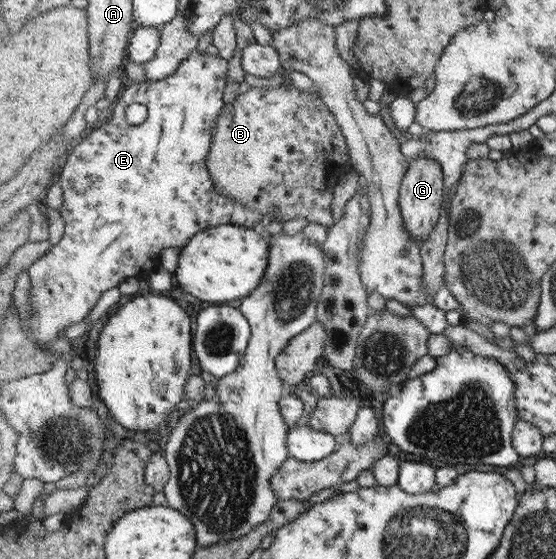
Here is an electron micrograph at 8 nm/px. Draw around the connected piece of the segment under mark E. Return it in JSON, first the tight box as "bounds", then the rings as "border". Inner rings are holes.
{"bounds":[28,51,262,348],"border":[[[194,51],[193,55],[185,60],[178,72],[170,78],[161,80],[155,83],[153,80],[144,82],[132,82],[128,88],[122,93],[122,97],[117,100],[117,106],[114,109],[114,114],[107,123],[104,123],[100,128],[93,131],[89,138],[84,139],[69,156],[63,171],[60,173],[60,183],[65,190],[65,202],[60,210],[63,218],[66,220],[65,235],[62,240],[51,249],[51,252],[44,255],[40,260],[37,260],[29,273],[33,278],[33,320],[29,326],[28,334],[30,338],[36,341],[37,344],[42,344],[44,348],[54,341],[63,338],[62,330],[66,330],[67,326],[78,324],[82,320],[88,318],[88,314],[94,310],[94,306],[98,304],[98,300],[112,288],[118,288],[126,278],[130,276],[138,276],[140,269],[151,268],[151,260],[160,258],[160,254],[166,248],[178,247],[183,248],[194,240],[199,232],[205,231],[210,227],[217,227],[218,225],[234,224],[241,225],[244,228],[253,228],[254,224],[262,217],[262,213],[248,208],[240,201],[232,200],[226,195],[218,192],[218,188],[213,181],[212,174],[207,169],[206,157],[210,152],[210,147],[214,141],[214,130],[217,125],[218,115],[224,110],[224,93],[225,86],[228,83],[228,61],[220,56],[212,57],[206,55],[205,52]],[[132,104],[144,104],[149,108],[149,117],[144,124],[135,125],[128,120],[128,106]]]}

